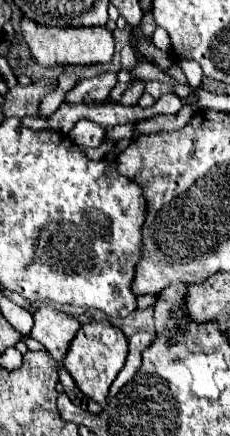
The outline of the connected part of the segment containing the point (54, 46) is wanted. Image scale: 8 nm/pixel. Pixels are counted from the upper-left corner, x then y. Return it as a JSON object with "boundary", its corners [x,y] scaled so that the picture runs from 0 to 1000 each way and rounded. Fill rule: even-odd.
{"boundary":[[[91,41],[91,78],[135,115],[135,128],[178,151],[239,147],[413,147],[474,142],[491,128],[491,83],[465,64],[196,64],[196,55],[152,55]]]}

